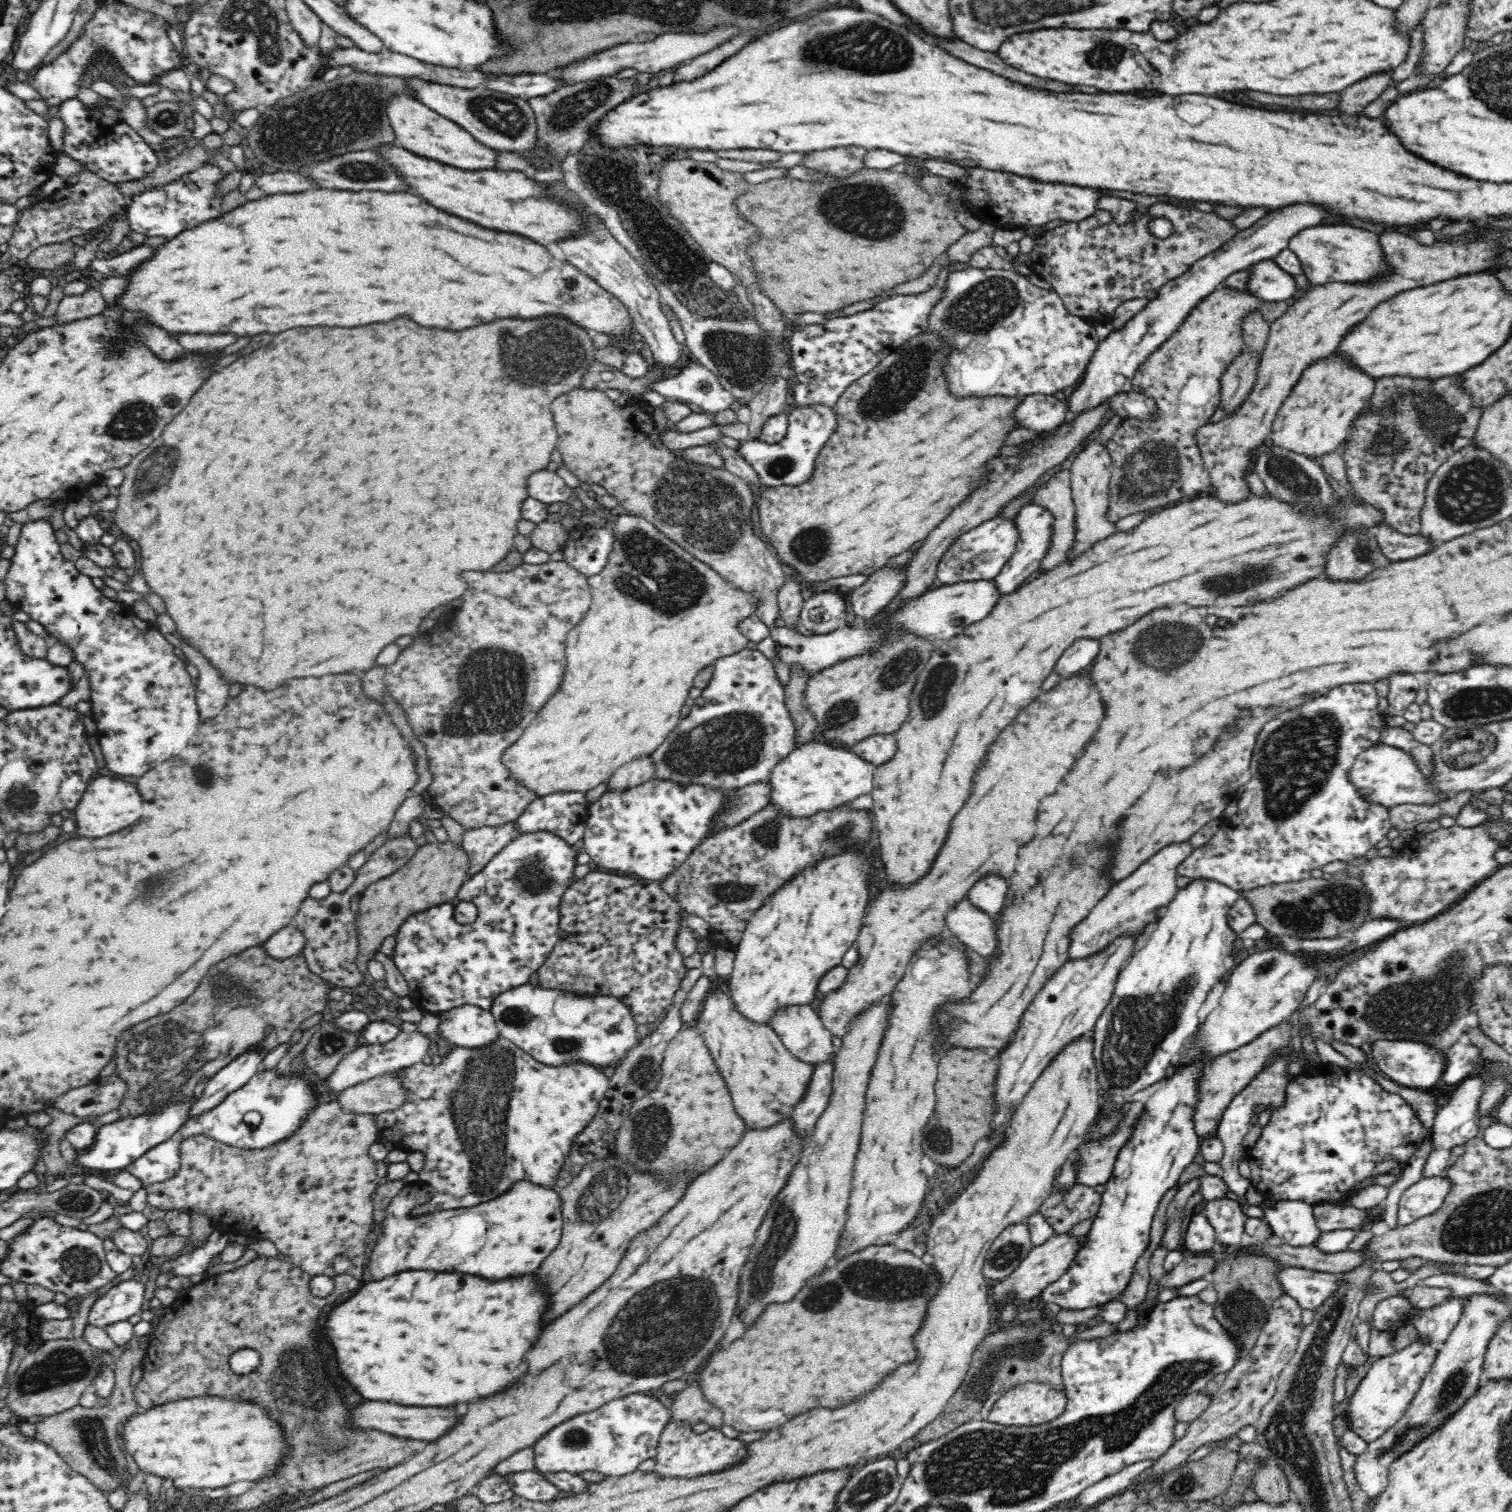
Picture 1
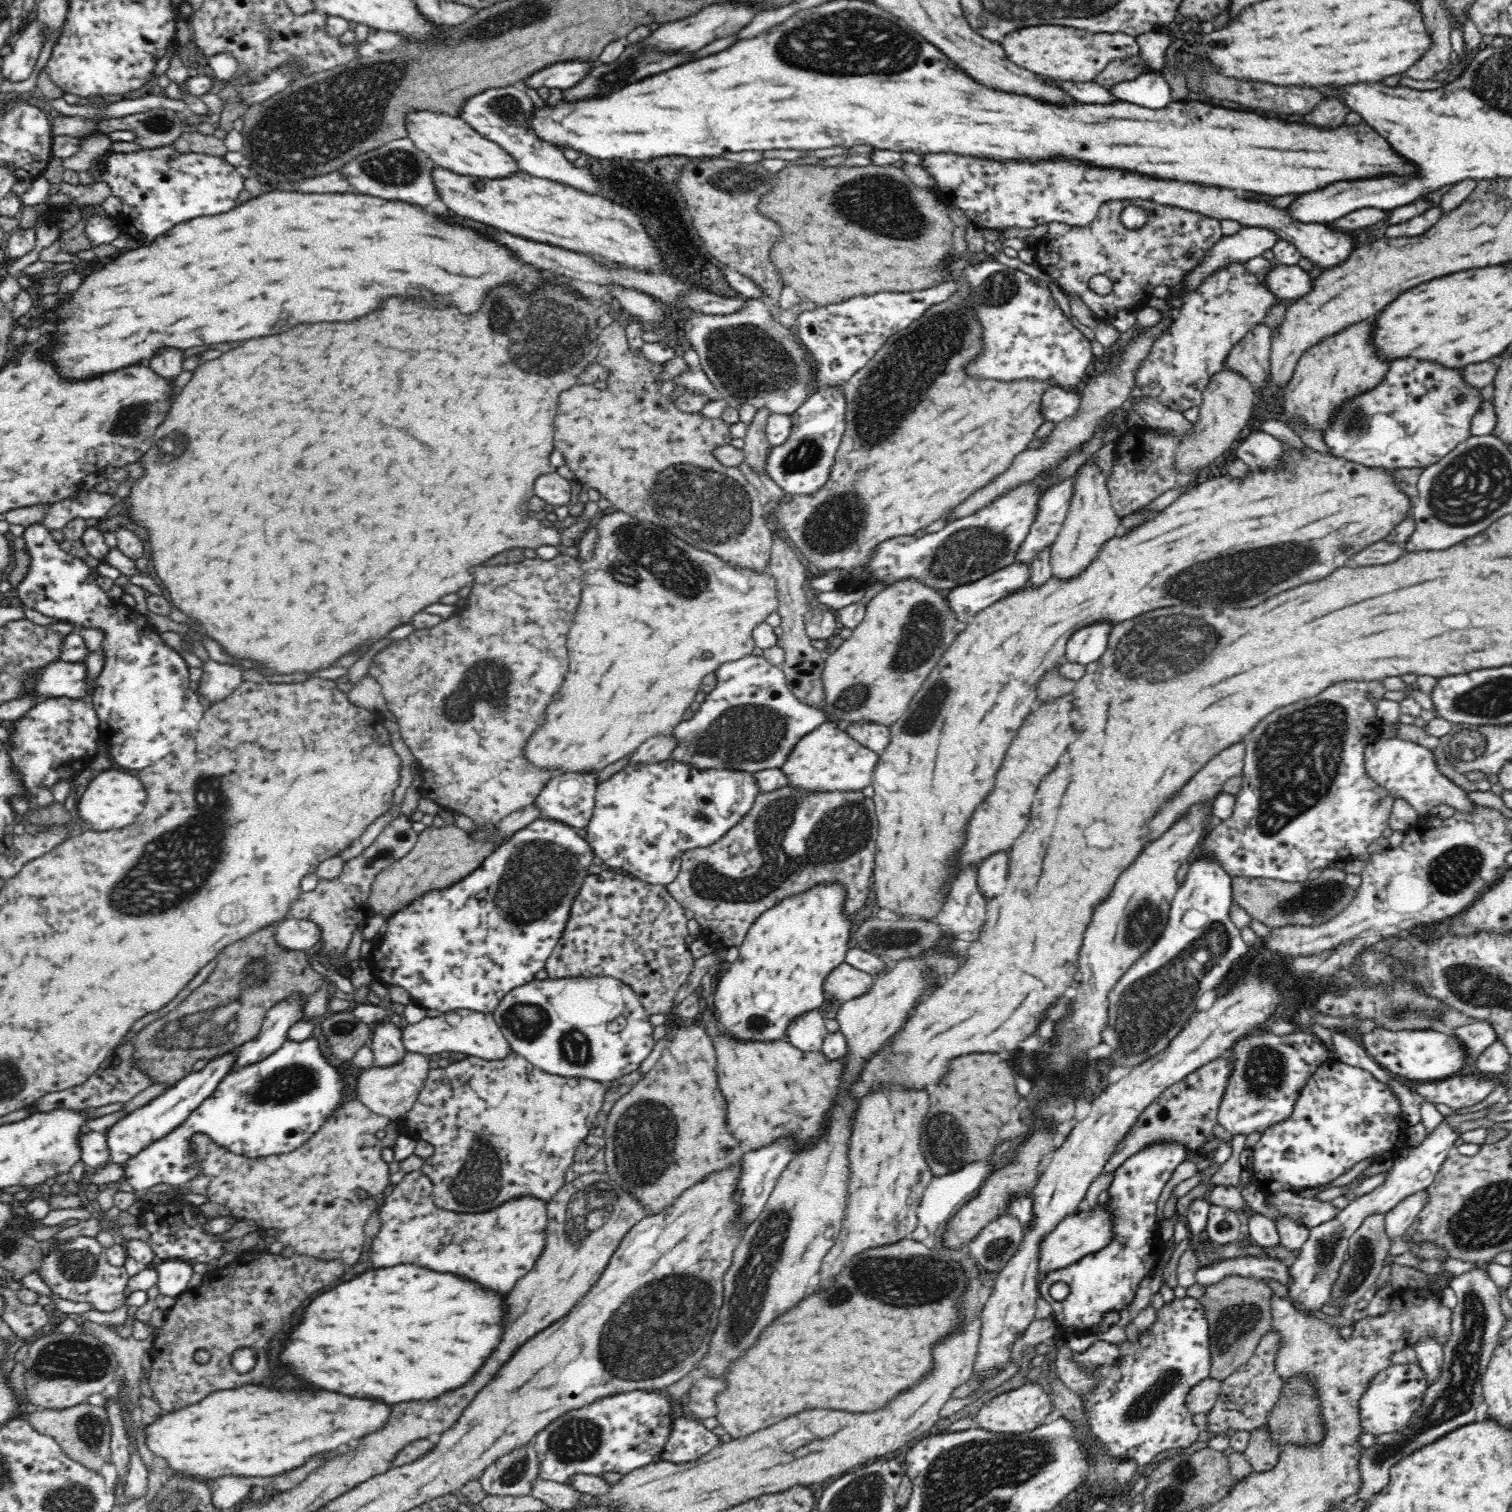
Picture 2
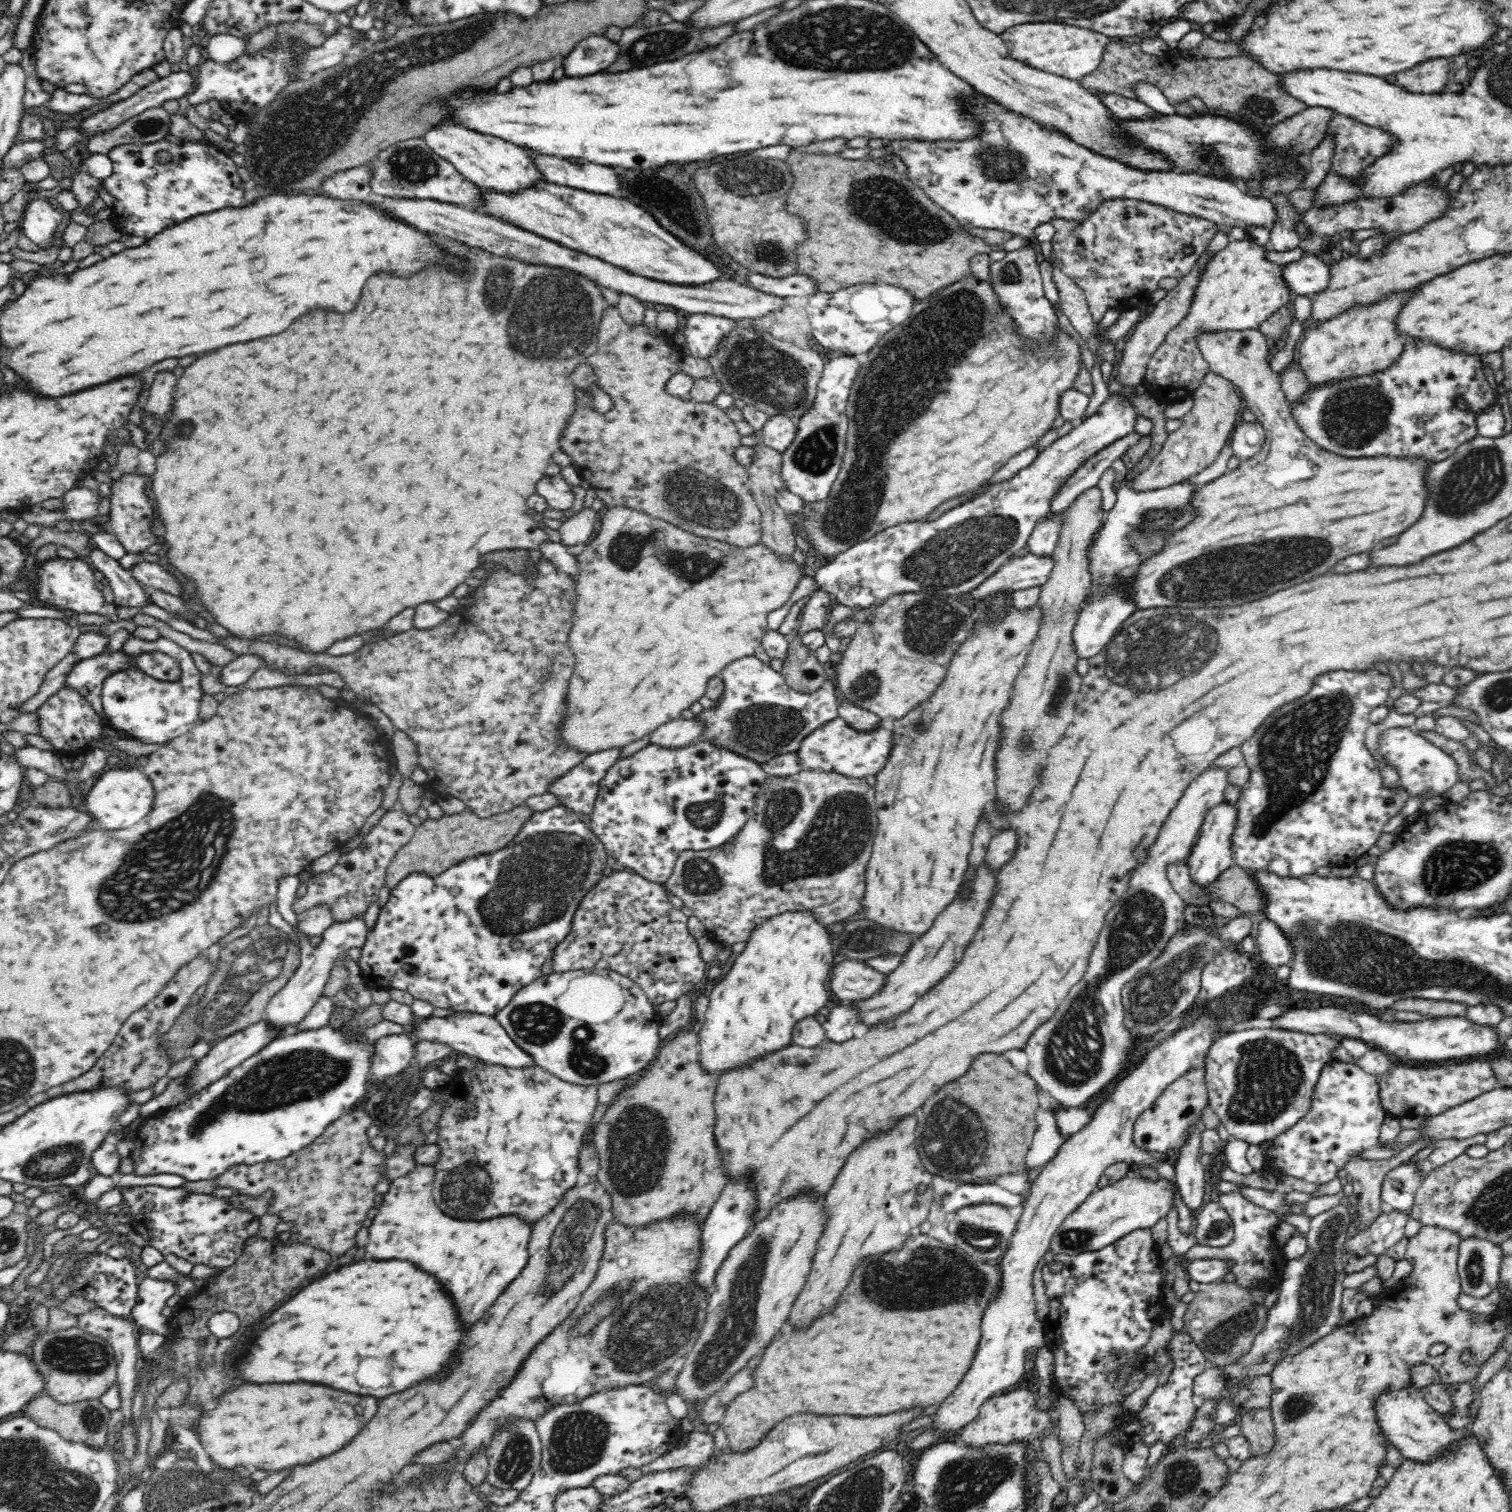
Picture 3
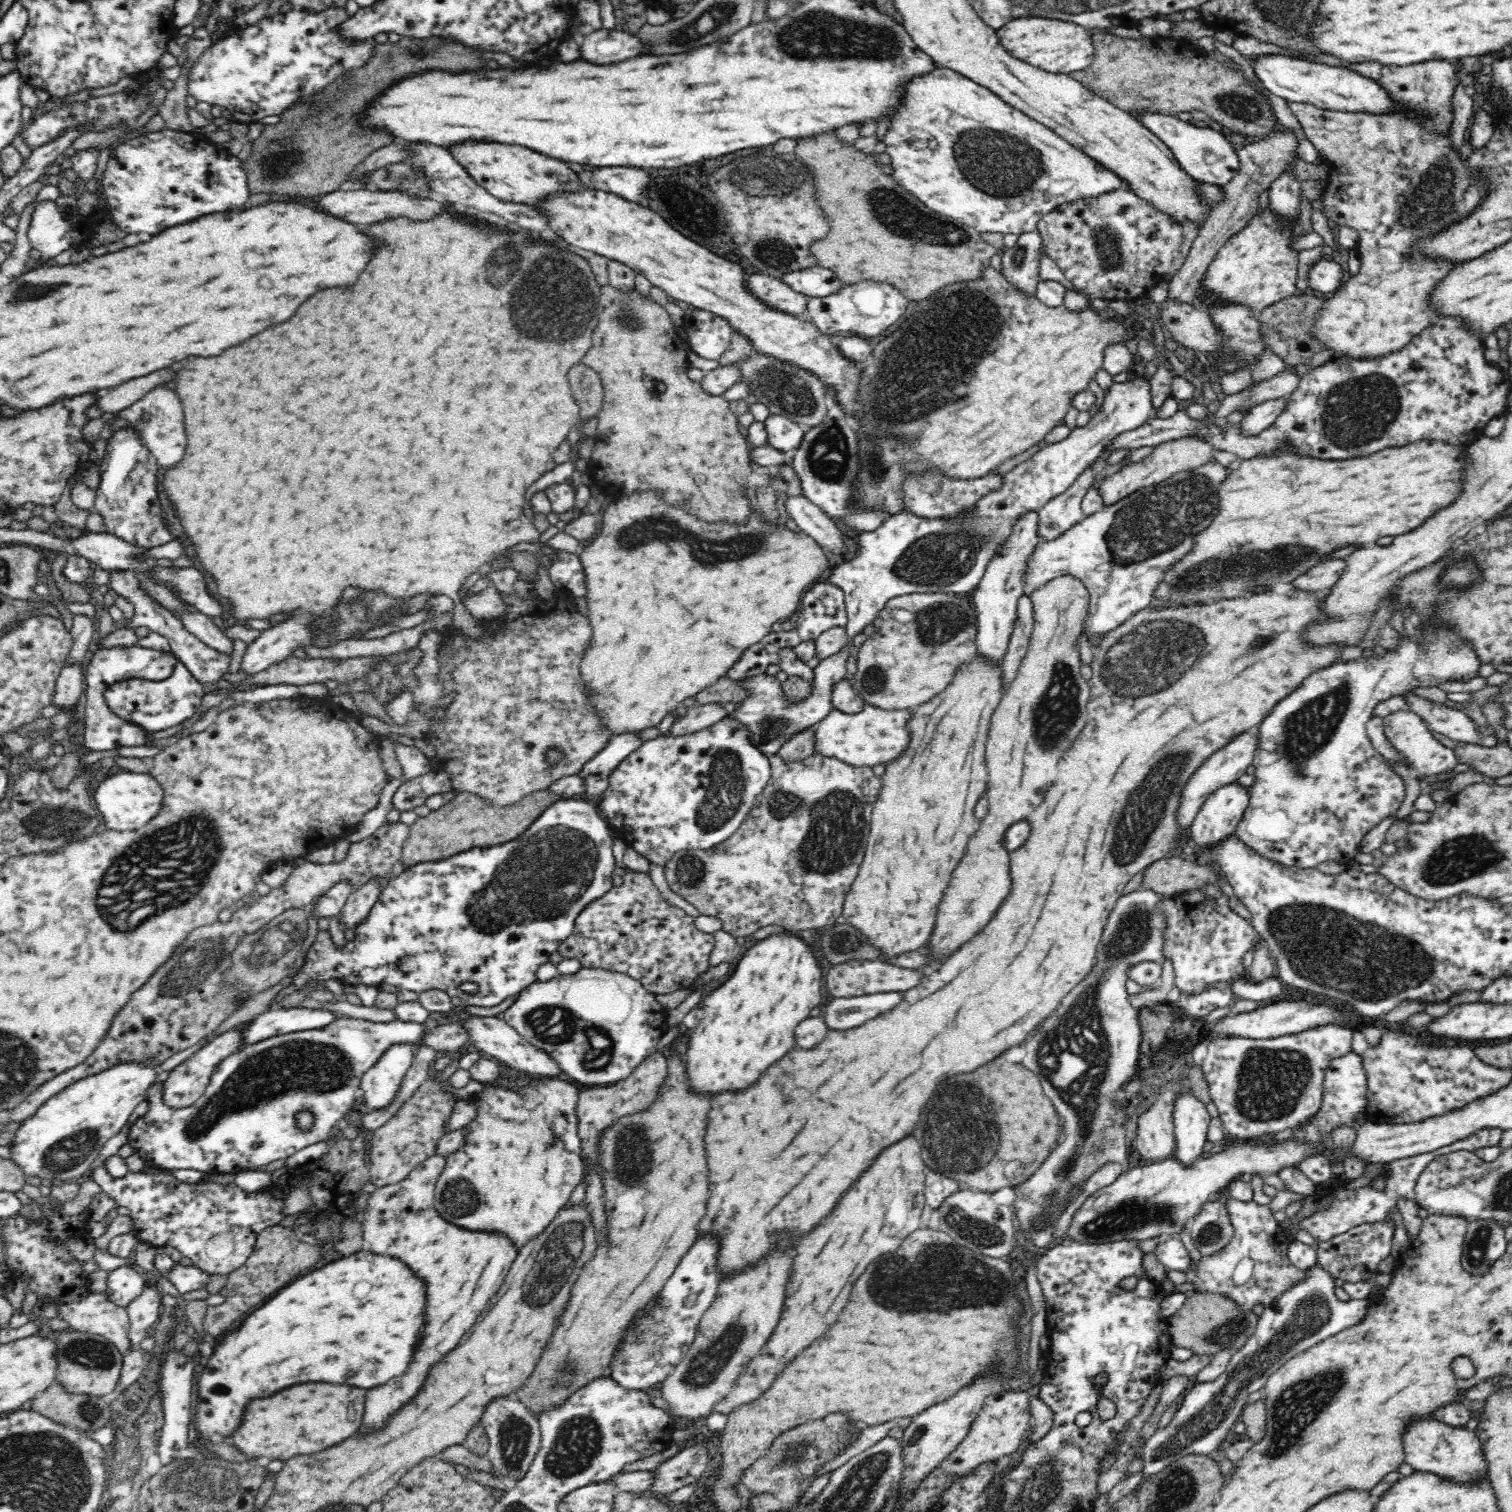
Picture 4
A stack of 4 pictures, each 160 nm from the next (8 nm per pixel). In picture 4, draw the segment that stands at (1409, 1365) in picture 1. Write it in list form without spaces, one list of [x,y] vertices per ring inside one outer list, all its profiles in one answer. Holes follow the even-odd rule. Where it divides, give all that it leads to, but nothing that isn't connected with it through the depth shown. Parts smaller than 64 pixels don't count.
[[[1413,1417],[1409,1419],[1409,1426],[1401,1438],[1405,1462],[1410,1464],[1413,1470],[1433,1472],[1444,1479],[1460,1483],[1487,1477],[1482,1443],[1474,1430],[1468,1430],[1466,1427],[1450,1427],[1434,1418]]]

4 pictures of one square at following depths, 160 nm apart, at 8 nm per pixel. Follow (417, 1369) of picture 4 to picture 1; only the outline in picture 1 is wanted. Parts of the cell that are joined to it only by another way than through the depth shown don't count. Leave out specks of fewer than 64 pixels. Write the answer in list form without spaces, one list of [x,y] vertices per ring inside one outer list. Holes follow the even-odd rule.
[[[516,1180],[503,1195],[482,1204],[408,1217],[410,1206],[424,1204],[428,1192],[420,1182],[406,1185],[386,1207],[368,1270],[374,1280],[384,1280],[408,1268],[462,1272],[488,1280],[530,1274],[560,1242],[563,1211],[559,1190]]]

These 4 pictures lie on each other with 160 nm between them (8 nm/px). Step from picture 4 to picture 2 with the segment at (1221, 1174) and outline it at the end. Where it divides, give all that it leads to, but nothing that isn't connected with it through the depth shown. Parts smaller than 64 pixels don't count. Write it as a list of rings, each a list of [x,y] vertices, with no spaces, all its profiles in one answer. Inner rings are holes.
[[[1102,1191],[1096,1200],[1100,1201],[1098,1208],[1092,1211],[1077,1210],[1074,1215],[1068,1215],[1061,1220],[1040,1242],[1038,1250],[1038,1272],[1046,1276],[1055,1270],[1066,1268],[1078,1262],[1086,1255],[1102,1250],[1112,1240],[1112,1221],[1106,1213],[1106,1202],[1108,1202],[1108,1191]]]

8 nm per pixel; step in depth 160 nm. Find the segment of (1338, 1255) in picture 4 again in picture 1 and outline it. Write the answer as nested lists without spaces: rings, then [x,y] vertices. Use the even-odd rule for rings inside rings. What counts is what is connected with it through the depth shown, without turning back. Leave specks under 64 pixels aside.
[[[1446,1174],[1426,1176],[1409,1186],[1399,1200],[1399,1226],[1406,1226],[1419,1218],[1436,1212],[1450,1189],[1451,1180]]]

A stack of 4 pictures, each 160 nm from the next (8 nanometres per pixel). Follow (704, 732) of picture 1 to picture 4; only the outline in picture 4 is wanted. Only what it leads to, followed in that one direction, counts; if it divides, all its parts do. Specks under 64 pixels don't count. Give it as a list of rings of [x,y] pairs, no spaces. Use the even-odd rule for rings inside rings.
[[[848,644],[841,651],[822,659],[815,667],[810,694],[802,700],[790,702],[785,696],[780,680],[765,672],[756,676],[748,676],[738,680],[740,688],[746,691],[746,698],[737,703],[737,708],[726,717],[734,719],[748,729],[750,743],[764,755],[777,753],[785,742],[788,742],[795,734],[816,726],[825,716],[834,711],[832,691],[834,685],[840,682],[846,674],[846,661],[848,659]]]

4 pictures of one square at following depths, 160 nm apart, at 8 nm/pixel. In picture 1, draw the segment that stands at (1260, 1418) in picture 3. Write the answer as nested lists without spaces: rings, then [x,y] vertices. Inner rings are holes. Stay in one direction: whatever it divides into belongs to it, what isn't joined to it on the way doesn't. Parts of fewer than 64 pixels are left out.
[[[1266,1459],[1266,1465],[1260,1467],[1253,1475],[1253,1491],[1260,1501],[1270,1505],[1281,1505],[1292,1498],[1286,1476],[1270,1460]]]

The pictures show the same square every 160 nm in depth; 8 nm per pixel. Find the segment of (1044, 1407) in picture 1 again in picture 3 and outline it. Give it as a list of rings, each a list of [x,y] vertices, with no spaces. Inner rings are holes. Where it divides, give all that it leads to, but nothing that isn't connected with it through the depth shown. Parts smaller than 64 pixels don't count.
[[[1014,1388],[1013,1391],[1004,1392],[1003,1394],[998,1394],[996,1397],[992,1397],[988,1399],[985,1404],[981,1407],[980,1415],[972,1420],[967,1426],[964,1426],[961,1431],[956,1436],[957,1440],[960,1444],[967,1444],[972,1448],[980,1448],[980,1446],[984,1446],[984,1444],[1006,1444],[1006,1442],[1012,1442],[1012,1440],[1025,1440],[1035,1436],[1039,1436],[1042,1432],[1044,1432],[1046,1438],[1043,1439],[1042,1442],[1042,1453],[1044,1456],[1044,1461],[1046,1461],[1047,1465],[1050,1467],[1050,1472],[1054,1481],[1060,1484],[1061,1487],[1068,1490],[1069,1493],[1069,1503],[1079,1503],[1083,1498],[1083,1489],[1079,1488],[1079,1482],[1074,1478],[1072,1481],[1068,1481],[1065,1478],[1061,1461],[1061,1450],[1062,1446],[1060,1445],[1057,1436],[1059,1429],[1053,1427],[1051,1422],[1058,1423],[1057,1418],[1056,1421],[1051,1421],[1054,1414],[1039,1410],[1037,1408],[1036,1403],[1037,1394],[1034,1392],[1030,1392],[1030,1390],[1021,1390]]]

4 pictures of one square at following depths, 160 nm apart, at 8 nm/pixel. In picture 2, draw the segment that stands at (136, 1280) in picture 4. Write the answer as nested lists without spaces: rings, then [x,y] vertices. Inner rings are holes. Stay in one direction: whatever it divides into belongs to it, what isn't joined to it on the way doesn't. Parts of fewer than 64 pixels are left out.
[[[76,1237],[64,1242],[53,1242],[53,1239],[48,1240],[52,1245],[46,1252],[42,1253],[40,1258],[40,1267],[34,1270],[35,1273],[45,1282],[50,1288],[52,1294],[58,1297],[74,1302],[87,1302],[93,1304],[99,1311],[116,1310],[119,1306],[124,1305],[124,1290],[126,1290],[126,1282],[130,1277],[124,1269],[124,1265],[115,1267],[108,1262],[104,1246],[96,1239],[96,1237]]]

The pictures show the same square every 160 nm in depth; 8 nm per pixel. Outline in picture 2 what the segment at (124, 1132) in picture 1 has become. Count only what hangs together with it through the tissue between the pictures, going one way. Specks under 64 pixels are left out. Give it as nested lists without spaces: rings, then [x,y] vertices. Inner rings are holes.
[[[235,1050],[208,1061],[204,1070],[185,1076],[173,1087],[166,1089],[164,1094],[116,1121],[105,1133],[108,1151],[110,1151],[109,1162],[123,1165],[133,1156],[148,1148],[150,1144],[154,1144],[156,1140],[162,1140],[164,1136],[168,1136],[169,1132],[178,1128],[192,1111],[195,1111],[204,1100],[212,1096],[220,1080],[230,1072],[230,1066],[234,1064],[234,1053]]]

